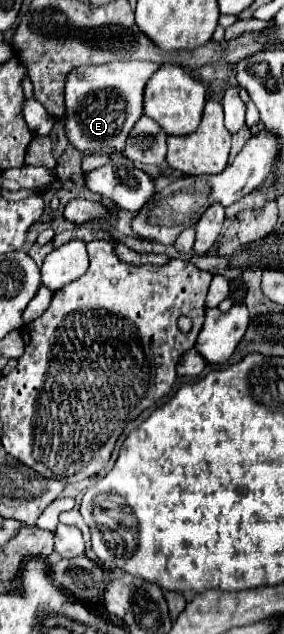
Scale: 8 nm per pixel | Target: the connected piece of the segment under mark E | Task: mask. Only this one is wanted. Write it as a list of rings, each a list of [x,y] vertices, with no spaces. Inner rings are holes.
[[[111,62],[71,72],[65,84],[65,132],[69,144],[83,154],[123,152],[127,132],[143,114],[143,88],[157,70],[159,64],[155,62]]]

